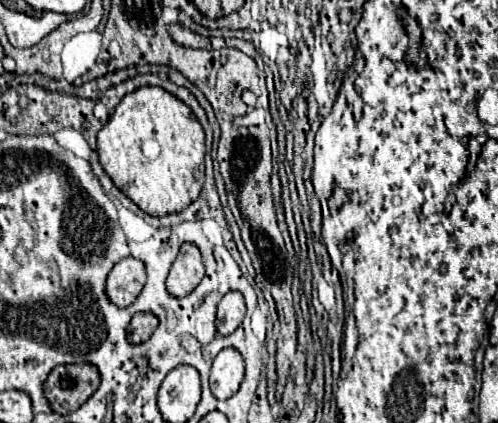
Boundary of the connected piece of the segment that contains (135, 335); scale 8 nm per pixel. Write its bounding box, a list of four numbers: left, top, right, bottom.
[127,312,157,344]

